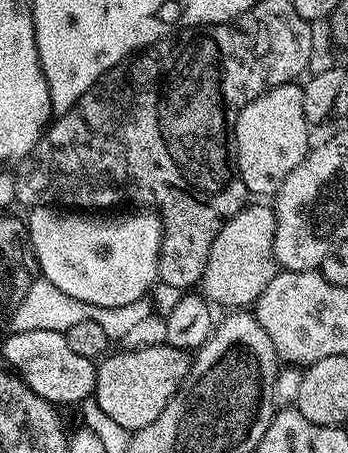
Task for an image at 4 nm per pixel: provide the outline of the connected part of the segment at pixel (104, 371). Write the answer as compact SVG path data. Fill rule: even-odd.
M168 344L119 352L105 356L97 364L94 398L116 429L135 431L154 423L154 419L162 415L166 403L170 403L186 379L188 368L192 366L192 357L189 350Z

